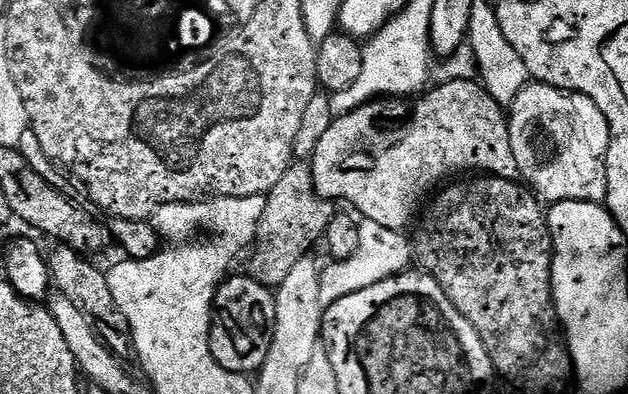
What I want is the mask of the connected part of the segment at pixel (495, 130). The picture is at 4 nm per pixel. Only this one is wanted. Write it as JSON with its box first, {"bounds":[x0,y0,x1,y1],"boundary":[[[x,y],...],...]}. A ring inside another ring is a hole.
{"bounds":[311,80,519,232],"boundary":[[[449,80],[438,88],[430,87],[420,97],[422,100],[414,106],[413,113],[402,124],[385,124],[385,108],[381,102],[360,104],[357,108],[338,115],[327,126],[326,133],[315,146],[311,159],[313,188],[317,195],[332,202],[346,200],[350,204],[348,207],[358,217],[401,232],[405,227],[408,229],[414,219],[413,207],[416,206],[417,199],[432,184],[440,185],[454,174],[478,172],[504,180],[517,180],[519,173],[515,154],[511,154],[506,109],[491,96],[482,83],[473,80]]]}

